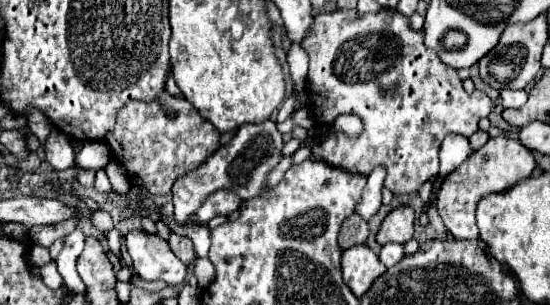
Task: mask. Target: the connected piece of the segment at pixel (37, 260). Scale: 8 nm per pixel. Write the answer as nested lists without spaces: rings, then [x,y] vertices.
[[[32,243],[30,245],[30,249],[28,249],[28,259],[30,259],[30,263],[34,263],[34,265],[46,265],[48,261],[50,261],[50,255],[48,255],[48,247],[42,247],[42,245],[36,245],[36,243]]]

